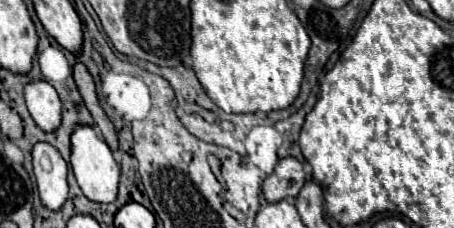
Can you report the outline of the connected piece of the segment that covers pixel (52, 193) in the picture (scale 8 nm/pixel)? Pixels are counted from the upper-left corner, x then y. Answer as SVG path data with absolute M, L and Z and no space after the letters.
M37 143L33 147L33 173L43 207L49 211L61 211L69 193L67 163L53 145Z

